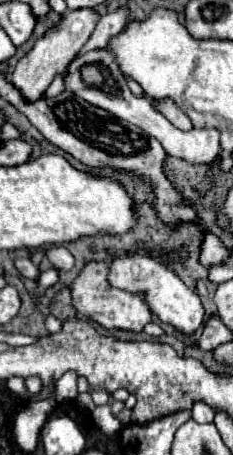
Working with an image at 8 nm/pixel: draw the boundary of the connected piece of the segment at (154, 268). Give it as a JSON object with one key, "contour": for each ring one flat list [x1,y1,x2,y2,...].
{"contour":[[124,255,124,257,116,257,112,267,110,267,110,275,108,281,112,287,118,289,126,289,126,291,142,291,146,295,146,301,152,309,154,315,158,315,158,319,162,323,172,325,176,331,182,331,184,335,192,335,196,333,206,319,204,307,200,297,190,291,176,273,172,273,166,265,162,265,160,261,146,257,146,255]]}

